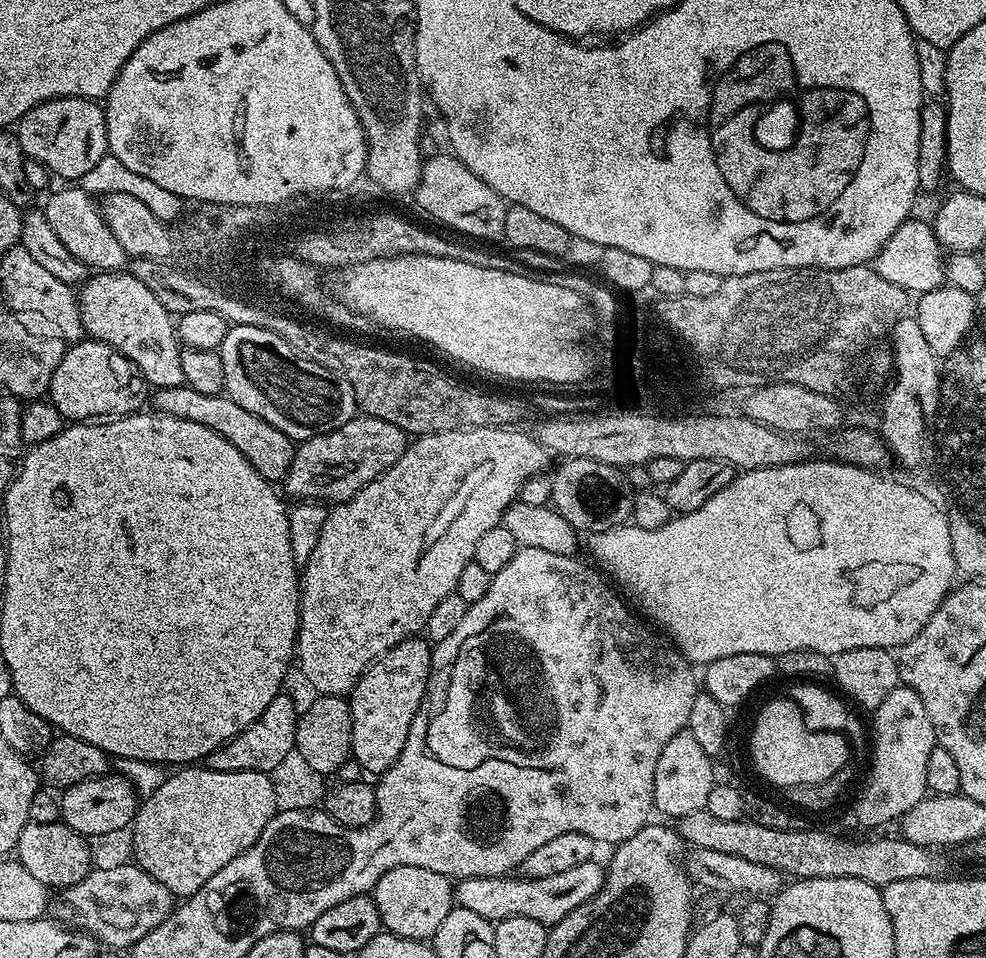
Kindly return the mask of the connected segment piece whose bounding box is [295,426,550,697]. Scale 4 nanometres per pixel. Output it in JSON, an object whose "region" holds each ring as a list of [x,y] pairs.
{"region":[[[516,426],[506,428],[459,428],[458,430],[446,430],[438,434],[426,434],[415,437],[407,445],[405,452],[398,462],[394,462],[383,474],[370,481],[365,488],[358,490],[349,500],[337,503],[328,513],[325,525],[322,526],[321,537],[310,554],[308,563],[302,568],[302,583],[300,586],[300,629],[296,635],[296,655],[300,672],[308,679],[308,684],[313,688],[313,693],[321,696],[347,697],[352,687],[358,683],[360,676],[376,660],[380,659],[398,642],[413,639],[416,632],[425,627],[434,614],[434,606],[442,602],[442,598],[453,595],[458,586],[458,578],[462,570],[474,561],[474,546],[478,546],[478,538],[486,534],[496,524],[501,523],[505,510],[516,502],[522,486],[531,478],[539,476],[550,461],[550,454],[538,443],[535,435],[519,432]]]}

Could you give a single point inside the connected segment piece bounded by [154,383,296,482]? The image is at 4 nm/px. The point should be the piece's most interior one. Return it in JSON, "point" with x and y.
{"point":[270,452]}

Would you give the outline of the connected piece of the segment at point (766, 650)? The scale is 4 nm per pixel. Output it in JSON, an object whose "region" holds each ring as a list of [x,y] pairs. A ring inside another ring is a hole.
{"region":[[[805,458],[799,464],[741,471],[730,482],[730,486],[726,486],[726,490],[718,490],[710,502],[698,506],[698,510],[673,515],[672,519],[657,528],[639,528],[637,524],[625,522],[605,532],[591,533],[592,556],[597,560],[595,563],[605,573],[609,572],[607,575],[619,585],[622,592],[624,587],[623,595],[657,629],[669,628],[672,631],[671,643],[693,666],[707,666],[730,654],[766,654],[775,658],[790,650],[818,650],[834,658],[840,652],[855,648],[899,649],[901,644],[910,642],[910,638],[914,638],[914,634],[918,634],[926,622],[930,622],[934,610],[938,610],[938,606],[952,591],[952,579],[958,576],[945,509],[930,502],[930,498],[924,496],[919,487],[911,488],[908,484],[887,480],[884,474],[876,470],[841,464],[839,460],[831,458],[823,459]]]}

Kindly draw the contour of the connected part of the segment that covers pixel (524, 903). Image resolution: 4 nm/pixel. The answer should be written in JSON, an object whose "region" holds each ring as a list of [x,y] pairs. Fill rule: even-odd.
{"region":[[[590,859],[578,866],[570,866],[570,870],[545,876],[523,877],[519,874],[471,876],[455,885],[454,900],[459,907],[474,910],[474,914],[482,914],[482,918],[493,922],[521,916],[534,918],[534,922],[551,926],[562,922],[562,918],[570,914],[570,910],[578,910],[582,902],[598,894],[598,890],[604,884],[606,868],[603,863],[596,863],[595,859]]]}

